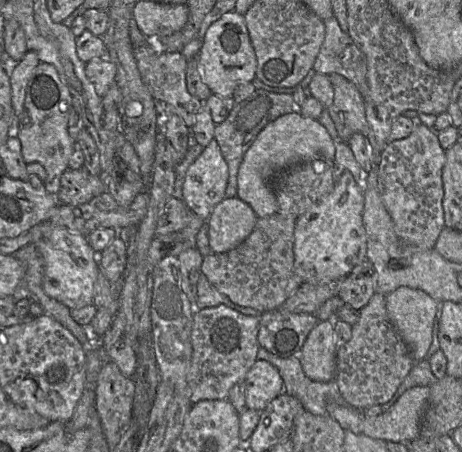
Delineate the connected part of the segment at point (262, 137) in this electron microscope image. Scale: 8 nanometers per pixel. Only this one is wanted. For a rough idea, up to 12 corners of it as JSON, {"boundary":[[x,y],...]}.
{"boundary":[[291,112],[244,154],[237,197],[258,218],[278,211],[287,169],[334,163],[318,122]]}

